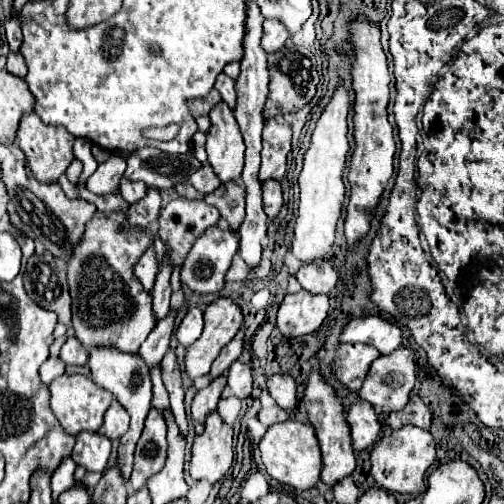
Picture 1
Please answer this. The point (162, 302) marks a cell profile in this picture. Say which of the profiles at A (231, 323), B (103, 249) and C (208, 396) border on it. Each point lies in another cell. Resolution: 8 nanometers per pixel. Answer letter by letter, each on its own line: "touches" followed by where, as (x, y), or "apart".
A: apart
B: touches (151, 307)
C: apart

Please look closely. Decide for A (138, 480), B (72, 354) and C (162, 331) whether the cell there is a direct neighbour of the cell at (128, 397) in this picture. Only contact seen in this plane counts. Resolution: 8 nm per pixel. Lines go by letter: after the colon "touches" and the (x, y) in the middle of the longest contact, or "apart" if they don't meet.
A: touches (134, 450)
B: touches (88, 355)
C: touches (143, 362)

